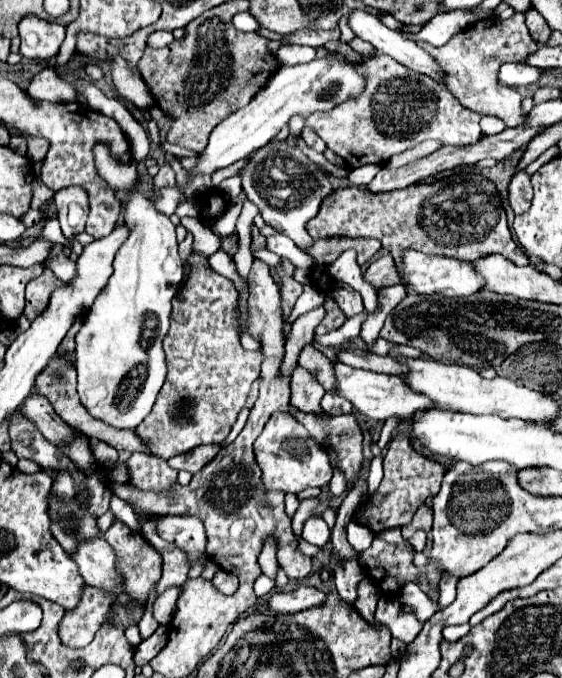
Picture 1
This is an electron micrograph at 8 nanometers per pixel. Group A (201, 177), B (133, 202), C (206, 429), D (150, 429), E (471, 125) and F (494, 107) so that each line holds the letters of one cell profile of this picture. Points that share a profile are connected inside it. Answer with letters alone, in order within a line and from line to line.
A
B
C D
E
F

